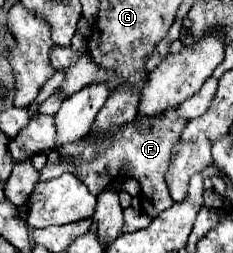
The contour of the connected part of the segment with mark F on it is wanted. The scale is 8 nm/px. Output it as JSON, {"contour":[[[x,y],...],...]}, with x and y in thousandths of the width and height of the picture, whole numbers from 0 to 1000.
{"contour":[[[725,435],[700,466],[588,466],[579,482],[511,506],[511,522],[468,553],[373,538],[339,553],[339,569],[236,585],[210,601],[185,672],[167,672],[167,711],[219,711],[236,696],[262,696],[270,680],[305,680],[313,696],[339,696],[339,711],[416,775],[485,704],[511,696],[519,656],[554,648],[554,696],[605,727],[605,822],[657,862],[742,806],[700,696],[734,640],[734,593],[768,561],[794,490],[803,474],[768,474],[760,435]]]}

